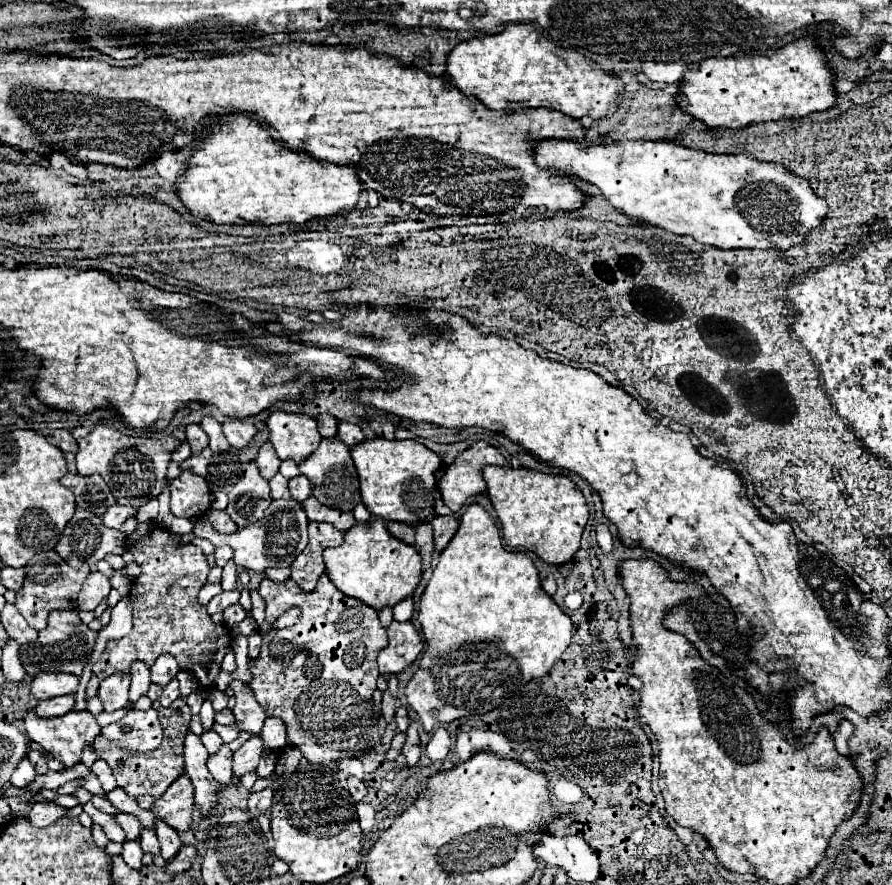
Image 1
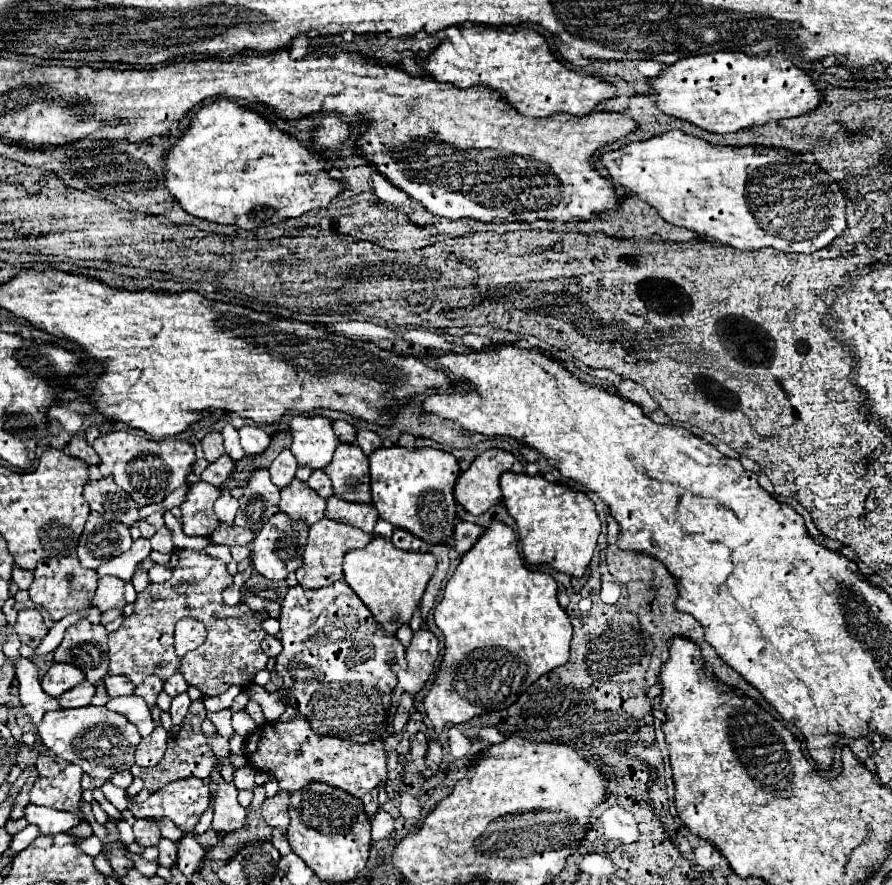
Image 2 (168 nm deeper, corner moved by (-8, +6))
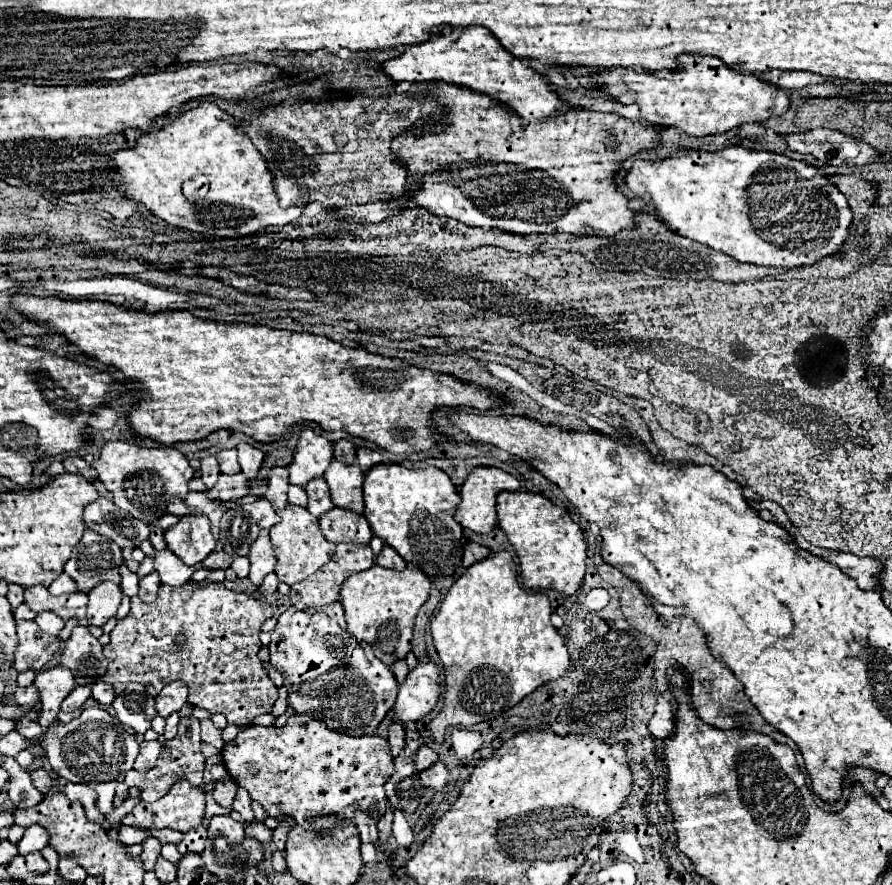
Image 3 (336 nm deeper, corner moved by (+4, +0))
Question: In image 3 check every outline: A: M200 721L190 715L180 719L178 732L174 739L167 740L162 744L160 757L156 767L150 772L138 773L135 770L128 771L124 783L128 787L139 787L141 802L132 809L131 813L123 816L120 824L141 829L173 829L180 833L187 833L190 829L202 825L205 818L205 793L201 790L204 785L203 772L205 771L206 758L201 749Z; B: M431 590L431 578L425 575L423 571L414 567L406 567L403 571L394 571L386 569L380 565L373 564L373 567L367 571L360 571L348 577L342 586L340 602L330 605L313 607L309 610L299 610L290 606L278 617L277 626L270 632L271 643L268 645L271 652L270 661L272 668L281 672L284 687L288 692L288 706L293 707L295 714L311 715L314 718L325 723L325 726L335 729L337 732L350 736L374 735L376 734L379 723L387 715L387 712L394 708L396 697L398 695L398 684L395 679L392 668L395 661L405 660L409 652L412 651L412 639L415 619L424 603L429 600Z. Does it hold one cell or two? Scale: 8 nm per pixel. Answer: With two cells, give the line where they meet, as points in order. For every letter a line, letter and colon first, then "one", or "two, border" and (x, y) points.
A: two, border (200, 788), (182, 779), (178, 780), (157, 800), (141, 800)
B: two, border (340, 601), (348, 632), (360, 641), (367, 643), (372, 648), (373, 653), (391, 668)

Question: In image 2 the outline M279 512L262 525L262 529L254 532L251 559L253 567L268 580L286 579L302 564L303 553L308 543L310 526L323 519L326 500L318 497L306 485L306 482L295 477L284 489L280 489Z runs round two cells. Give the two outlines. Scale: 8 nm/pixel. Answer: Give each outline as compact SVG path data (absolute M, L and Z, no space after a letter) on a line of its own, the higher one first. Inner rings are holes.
M295 477L284 489L280 489L279 510L294 518L302 518L311 526L323 519L326 500L318 497L306 485L306 482Z
M285 512L275 513L269 521L262 525L262 529L254 532L253 551L251 559L253 567L261 576L268 580L277 581L286 579L302 564L303 553L308 543L310 526L302 518L294 518Z

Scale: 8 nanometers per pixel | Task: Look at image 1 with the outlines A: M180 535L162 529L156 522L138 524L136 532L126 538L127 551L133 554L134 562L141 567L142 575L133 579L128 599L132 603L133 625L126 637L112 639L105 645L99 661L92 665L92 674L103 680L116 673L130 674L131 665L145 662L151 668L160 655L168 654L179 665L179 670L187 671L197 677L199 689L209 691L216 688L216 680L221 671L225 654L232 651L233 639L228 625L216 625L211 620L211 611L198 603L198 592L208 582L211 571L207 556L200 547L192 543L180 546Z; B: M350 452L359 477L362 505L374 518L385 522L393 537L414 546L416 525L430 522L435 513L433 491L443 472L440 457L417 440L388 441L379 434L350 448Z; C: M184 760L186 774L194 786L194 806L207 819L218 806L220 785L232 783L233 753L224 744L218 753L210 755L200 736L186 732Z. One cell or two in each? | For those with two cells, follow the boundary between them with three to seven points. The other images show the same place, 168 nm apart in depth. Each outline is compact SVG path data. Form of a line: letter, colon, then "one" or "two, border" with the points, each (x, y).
A: one
B: two, border (385, 522), (397, 520), (411, 524), (414, 527)
C: two, border (210, 755), (206, 760), (206, 766), (209, 773), (220, 784)

